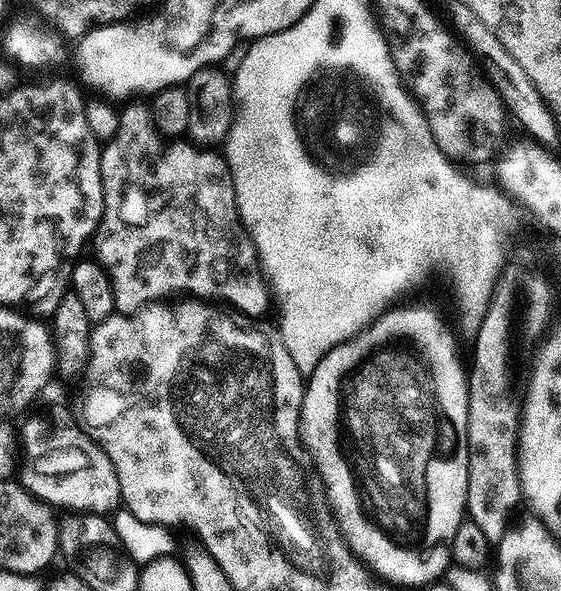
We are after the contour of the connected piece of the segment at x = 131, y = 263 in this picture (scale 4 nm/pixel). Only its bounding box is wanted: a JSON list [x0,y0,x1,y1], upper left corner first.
[91,102,271,318]

